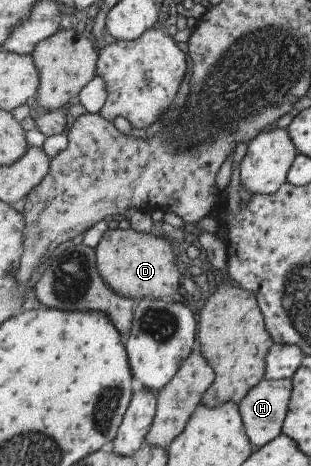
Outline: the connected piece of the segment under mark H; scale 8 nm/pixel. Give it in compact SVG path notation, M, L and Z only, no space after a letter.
M263 377L255 386L247 390L238 404L243 430L253 449L260 448L281 434L282 422L288 409L292 384L290 379L271 380Z

